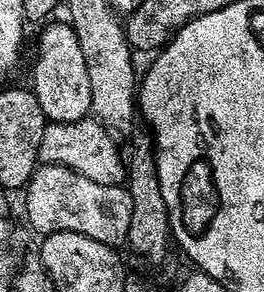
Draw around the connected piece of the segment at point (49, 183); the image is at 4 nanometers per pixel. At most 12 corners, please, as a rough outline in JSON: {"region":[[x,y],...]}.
{"region":[[60,162],[25,194],[30,230],[119,245],[133,203]]}

